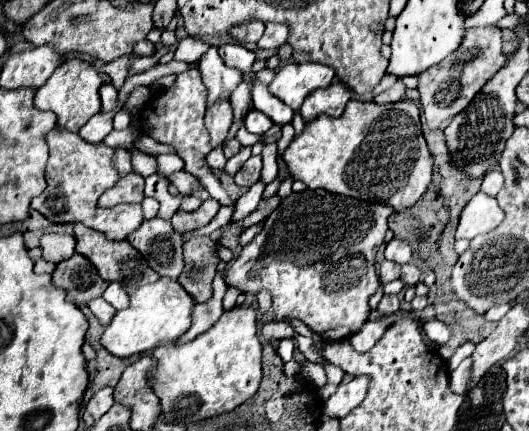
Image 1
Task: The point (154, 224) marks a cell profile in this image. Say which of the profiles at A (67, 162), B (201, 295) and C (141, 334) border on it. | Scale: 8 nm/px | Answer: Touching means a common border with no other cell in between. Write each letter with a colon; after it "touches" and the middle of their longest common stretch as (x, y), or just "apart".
A: touches (134, 230)
B: touches (182, 261)
C: touches (169, 277)

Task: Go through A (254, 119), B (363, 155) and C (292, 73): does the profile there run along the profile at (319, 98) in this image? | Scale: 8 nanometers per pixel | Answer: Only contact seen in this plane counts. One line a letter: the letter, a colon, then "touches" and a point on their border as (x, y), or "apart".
A: apart
B: touches (330, 115)
C: touches (310, 93)

